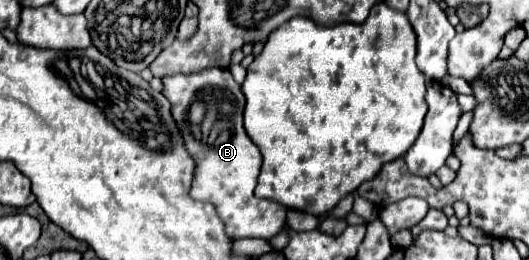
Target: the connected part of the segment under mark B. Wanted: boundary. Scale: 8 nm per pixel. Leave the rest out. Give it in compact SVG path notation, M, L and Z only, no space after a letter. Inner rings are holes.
M206 69L204 73L166 77L164 95L172 103L172 115L184 133L182 137L186 149L192 153L192 157L196 157L196 177L190 197L214 203L220 219L226 223L226 233L232 239L272 239L286 225L286 209L276 203L268 205L268 201L254 197L260 171L260 151L244 133L242 113L246 99L232 73L228 69ZM196 101L206 103L206 115L202 121L206 121L208 129L198 129L192 125L192 121L188 121L190 107Z

